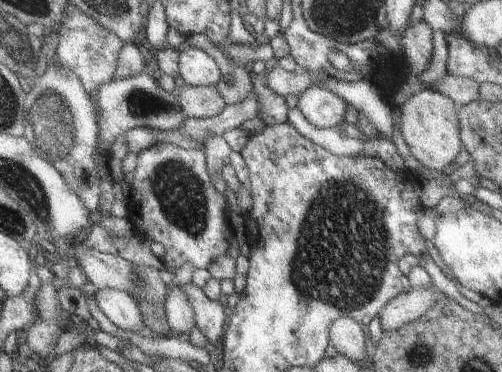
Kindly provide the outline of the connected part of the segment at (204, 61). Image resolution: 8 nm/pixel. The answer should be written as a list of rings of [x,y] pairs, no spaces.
[[[186,46],[178,52],[178,75],[189,85],[219,84],[219,71],[209,54]]]

